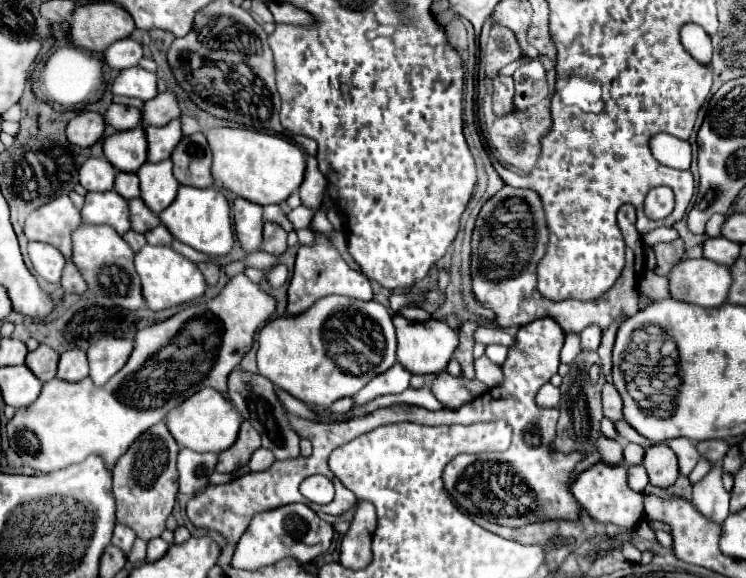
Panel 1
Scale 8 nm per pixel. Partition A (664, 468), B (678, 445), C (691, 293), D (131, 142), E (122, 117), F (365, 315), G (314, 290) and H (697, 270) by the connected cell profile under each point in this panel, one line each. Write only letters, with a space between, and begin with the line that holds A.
A
B
C H
D
E
F
G

